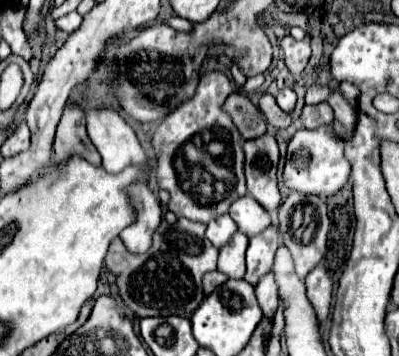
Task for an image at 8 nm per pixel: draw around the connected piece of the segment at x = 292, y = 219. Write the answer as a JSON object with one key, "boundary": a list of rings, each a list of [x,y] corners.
{"boundary":[[[289,193],[287,199],[279,205],[279,233],[283,239],[283,245],[289,249],[293,263],[295,263],[295,273],[303,281],[307,273],[323,259],[327,251],[327,233],[331,227],[329,215],[327,215],[327,205],[321,197],[315,195],[303,195],[303,193]]]}

